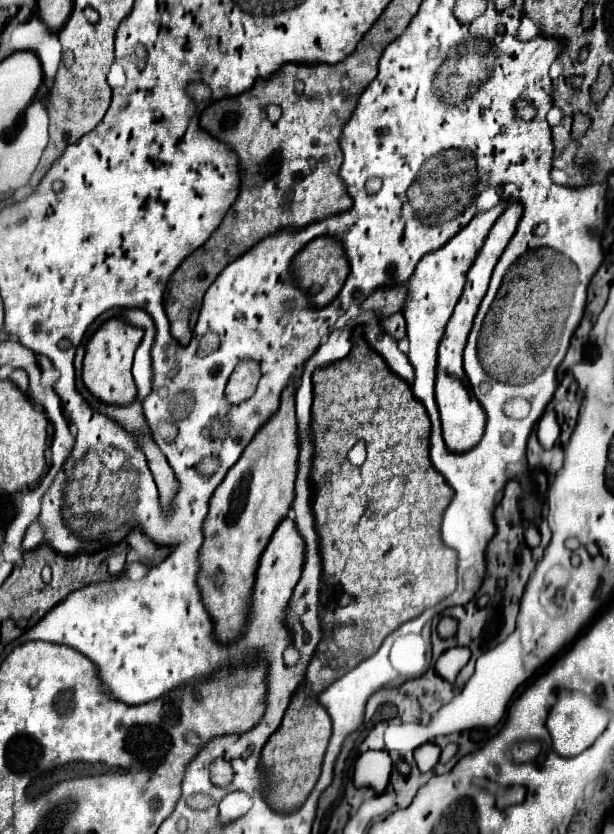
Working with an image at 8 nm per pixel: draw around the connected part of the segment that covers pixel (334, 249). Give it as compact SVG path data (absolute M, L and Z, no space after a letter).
M318 237L310 241L292 261L292 277L294 283L308 293L310 287L318 287L318 293L312 295L312 305L314 307L326 307L342 289L346 277L348 277L348 261L344 257L344 251L340 243L332 237Z

